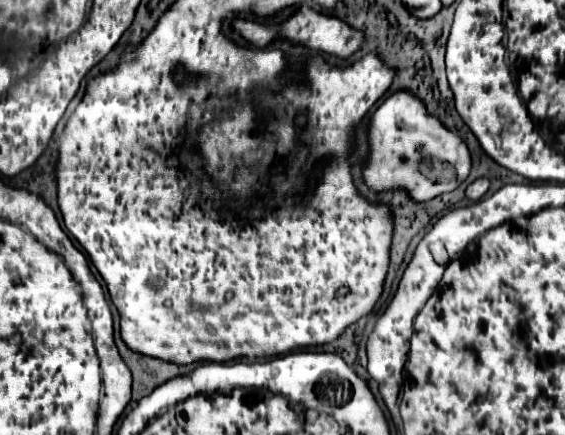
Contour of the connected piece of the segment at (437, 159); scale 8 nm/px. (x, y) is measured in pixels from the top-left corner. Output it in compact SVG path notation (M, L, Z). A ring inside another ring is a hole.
M397 91L377 107L377 111L369 119L367 137L369 137L369 157L361 165L361 177L373 193L399 189L399 191L405 191L411 201L425 203L429 199L435 199L443 193L457 189L471 171L471 157L465 141L459 135L445 129L441 121L425 109L421 99L409 91Z

